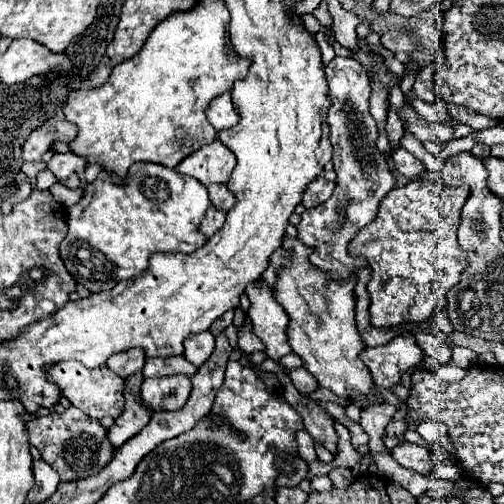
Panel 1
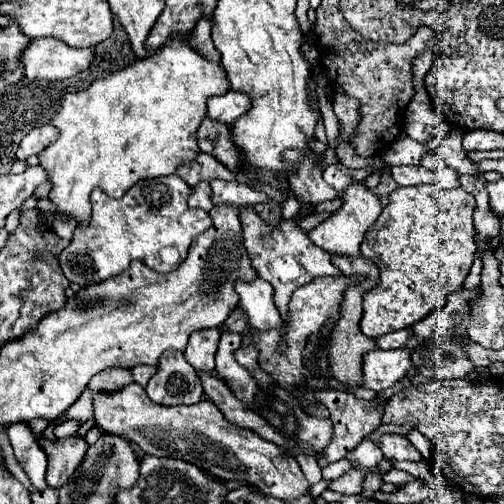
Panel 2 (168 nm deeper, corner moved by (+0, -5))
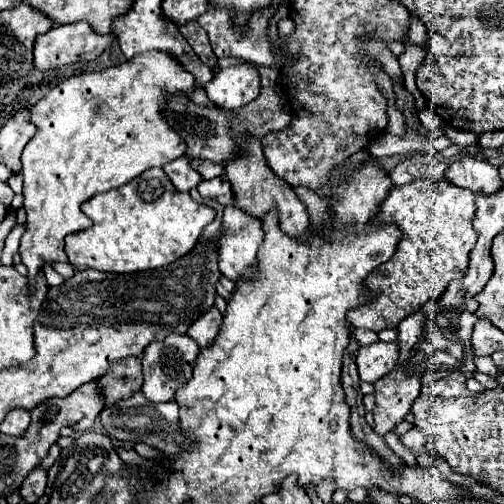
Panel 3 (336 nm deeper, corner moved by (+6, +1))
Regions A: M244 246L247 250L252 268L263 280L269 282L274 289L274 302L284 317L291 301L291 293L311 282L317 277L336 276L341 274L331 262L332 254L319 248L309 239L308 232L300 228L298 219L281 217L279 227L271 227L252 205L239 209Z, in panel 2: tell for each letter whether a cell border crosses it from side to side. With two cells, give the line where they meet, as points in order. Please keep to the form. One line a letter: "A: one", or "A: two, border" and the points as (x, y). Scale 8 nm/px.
A: one

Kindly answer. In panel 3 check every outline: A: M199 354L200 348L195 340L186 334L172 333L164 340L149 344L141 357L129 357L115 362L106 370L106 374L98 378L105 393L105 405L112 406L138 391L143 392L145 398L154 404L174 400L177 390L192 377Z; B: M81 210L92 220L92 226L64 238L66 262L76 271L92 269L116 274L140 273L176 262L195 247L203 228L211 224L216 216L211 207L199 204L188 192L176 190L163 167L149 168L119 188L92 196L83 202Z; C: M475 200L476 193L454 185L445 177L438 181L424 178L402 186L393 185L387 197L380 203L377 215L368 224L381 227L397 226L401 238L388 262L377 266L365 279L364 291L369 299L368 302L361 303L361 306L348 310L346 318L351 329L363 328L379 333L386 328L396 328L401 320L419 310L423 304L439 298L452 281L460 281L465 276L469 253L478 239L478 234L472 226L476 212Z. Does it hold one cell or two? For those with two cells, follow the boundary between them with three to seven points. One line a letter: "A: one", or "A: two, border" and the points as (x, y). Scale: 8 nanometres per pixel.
A: two, border (141, 357), (141, 374), (141, 390)
B: one
C: one

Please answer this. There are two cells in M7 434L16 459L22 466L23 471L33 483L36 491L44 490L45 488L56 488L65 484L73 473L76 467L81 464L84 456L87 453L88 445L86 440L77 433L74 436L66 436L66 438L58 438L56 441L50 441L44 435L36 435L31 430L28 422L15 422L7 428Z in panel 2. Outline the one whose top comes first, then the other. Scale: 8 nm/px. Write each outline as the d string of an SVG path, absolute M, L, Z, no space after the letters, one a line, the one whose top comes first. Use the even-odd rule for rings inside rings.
M15 422L7 428L7 434L16 459L33 483L34 489L41 491L48 488L45 478L48 456L39 445L29 423Z
M77 433L74 436L58 438L54 442L44 435L36 435L36 438L48 456L45 474L47 485L58 489L73 476L76 467L83 461L88 448L86 440Z

